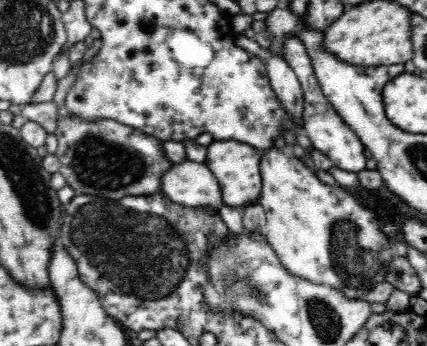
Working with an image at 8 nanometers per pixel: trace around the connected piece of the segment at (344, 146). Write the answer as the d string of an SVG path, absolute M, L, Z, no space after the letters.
M288 33L282 40L285 41L284 58L296 72L304 92L302 120L306 137L310 139L316 150L321 151L332 160L334 166L340 167L340 169L344 169L350 174L362 171L366 167L365 161L367 159L364 154L366 153L364 144L360 141L356 132L348 124L344 123L344 120L338 115L338 112L334 110L332 104L328 102L328 98L323 94L304 44L300 42L295 33Z

